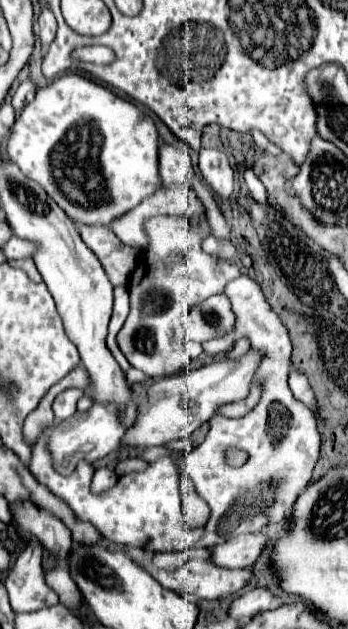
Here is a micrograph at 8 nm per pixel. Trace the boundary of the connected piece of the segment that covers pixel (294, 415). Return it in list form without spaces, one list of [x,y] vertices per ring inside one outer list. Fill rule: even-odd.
[[[240,275],[228,282],[225,287],[225,295],[229,297],[229,301],[233,305],[233,313],[237,315],[235,329],[231,333],[227,333],[225,337],[205,341],[203,349],[211,357],[213,355],[221,355],[223,351],[231,351],[235,341],[239,341],[241,337],[247,337],[249,343],[251,343],[251,349],[261,351],[261,355],[263,355],[261,365],[259,365],[259,369],[255,373],[255,381],[261,385],[263,395],[259,399],[259,403],[255,405],[255,409],[249,411],[249,415],[245,415],[241,419],[213,417],[211,419],[211,429],[209,429],[205,441],[199,447],[195,447],[191,453],[183,455],[185,471],[189,473],[197,493],[211,507],[211,519],[209,519],[209,523],[205,527],[201,527],[201,529],[183,527],[181,499],[179,499],[179,469],[177,469],[177,463],[171,457],[163,457],[161,461],[151,463],[151,467],[147,471],[125,475],[109,491],[105,491],[101,495],[93,495],[89,491],[91,477],[93,477],[95,472],[94,468],[91,467],[91,463],[81,461],[77,465],[77,469],[69,477],[65,477],[65,475],[59,475],[51,467],[51,457],[47,455],[47,449],[45,449],[47,435],[43,435],[33,447],[33,457],[31,457],[29,469],[39,479],[39,483],[47,485],[55,495],[59,495],[63,501],[67,501],[67,505],[75,511],[77,519],[93,523],[103,537],[107,537],[107,539],[111,539],[111,541],[115,541],[119,545],[145,547],[145,549],[151,549],[151,551],[183,551],[183,549],[193,549],[193,547],[219,545],[219,543],[223,543],[223,541],[227,541],[227,539],[231,539],[235,535],[241,535],[241,533],[257,533],[269,523],[279,523],[279,521],[287,519],[287,515],[291,513],[291,507],[297,501],[299,493],[311,481],[311,471],[313,471],[313,467],[315,467],[315,463],[319,459],[319,443],[321,443],[321,439],[319,439],[315,415],[311,413],[311,409],[307,409],[307,405],[299,403],[293,397],[293,393],[291,393],[291,389],[287,385],[289,367],[291,367],[291,339],[289,339],[289,333],[287,333],[287,327],[281,323],[277,313],[271,309],[271,305],[265,299],[260,286],[247,275]],[[231,447],[243,449],[249,455],[245,465],[231,467],[227,463],[225,453]]]

